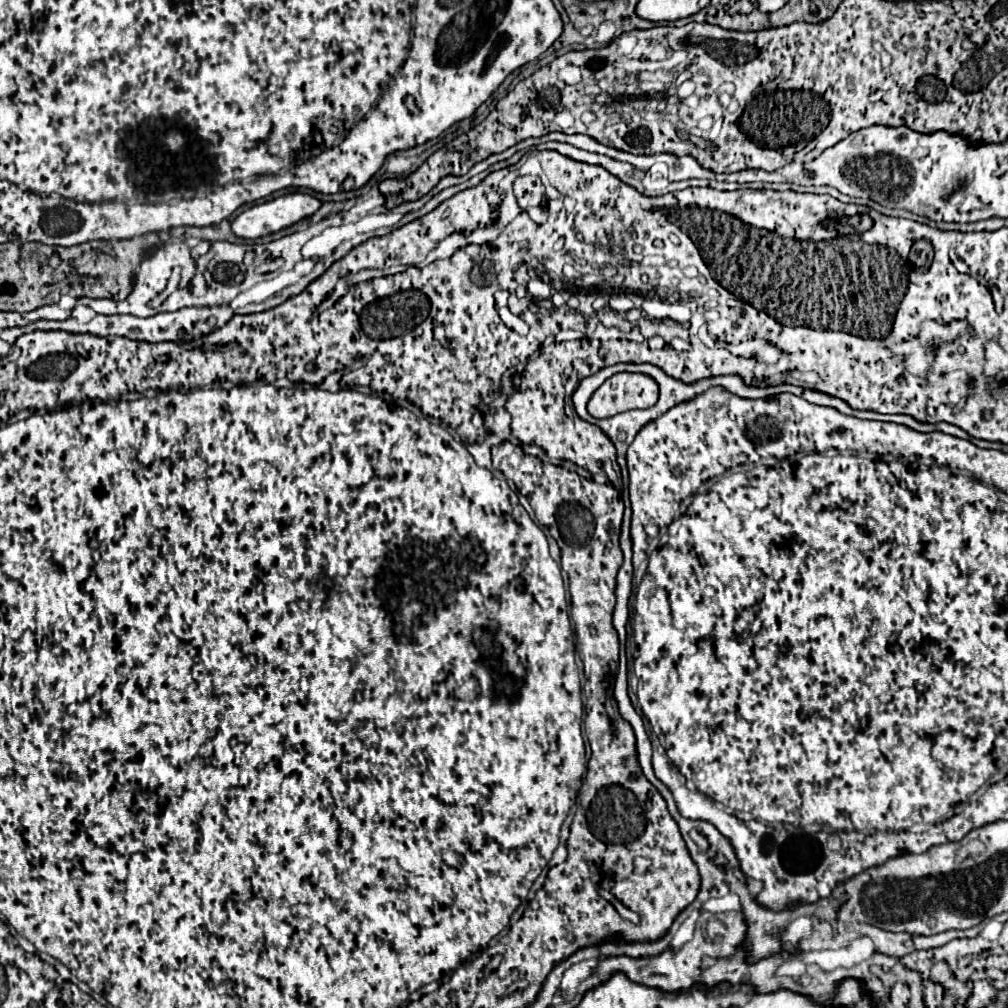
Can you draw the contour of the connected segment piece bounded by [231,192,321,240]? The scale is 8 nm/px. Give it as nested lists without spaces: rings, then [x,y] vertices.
[[[283,194],[243,210],[231,224],[235,236],[255,240],[279,232],[319,210],[321,202],[309,194]]]

